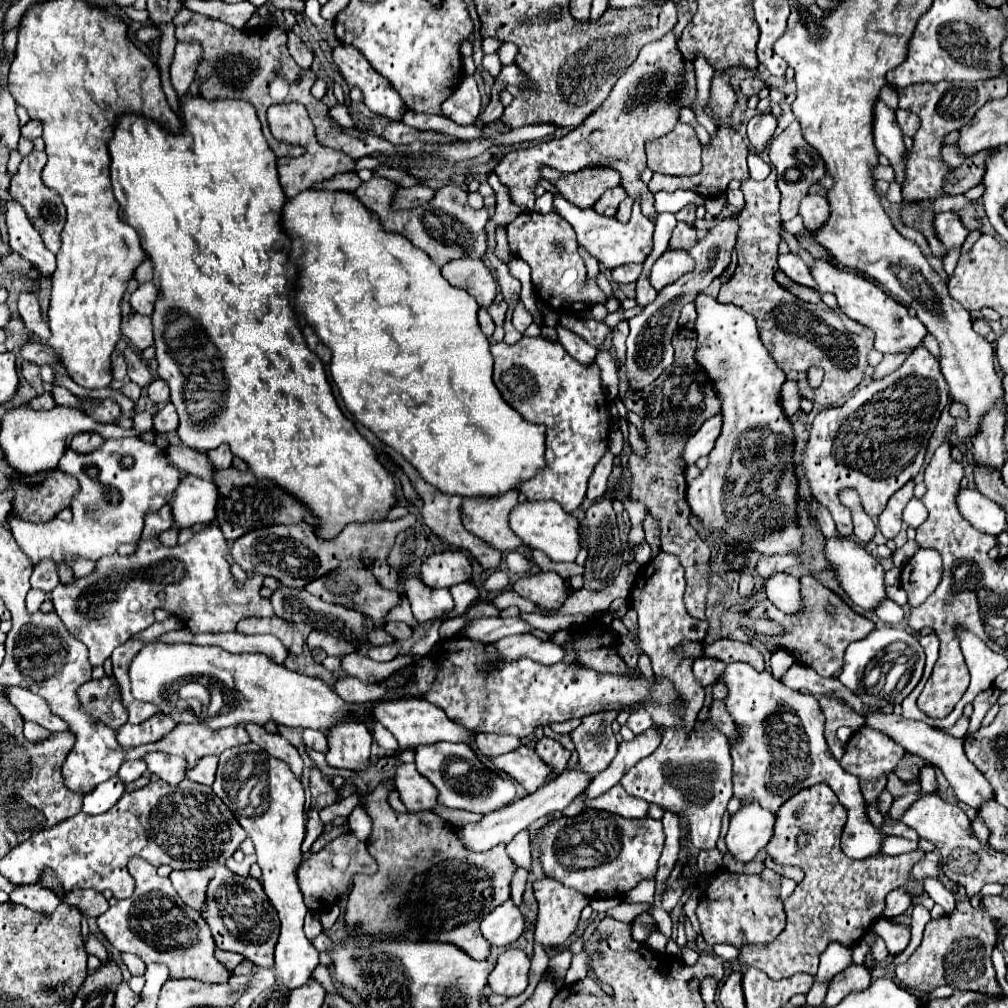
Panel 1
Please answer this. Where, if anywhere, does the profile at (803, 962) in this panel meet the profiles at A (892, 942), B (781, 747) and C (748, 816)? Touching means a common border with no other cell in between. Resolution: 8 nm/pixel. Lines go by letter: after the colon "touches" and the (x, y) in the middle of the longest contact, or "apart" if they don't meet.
A: touches (875, 921)
B: touches (844, 826)
C: touches (772, 832)

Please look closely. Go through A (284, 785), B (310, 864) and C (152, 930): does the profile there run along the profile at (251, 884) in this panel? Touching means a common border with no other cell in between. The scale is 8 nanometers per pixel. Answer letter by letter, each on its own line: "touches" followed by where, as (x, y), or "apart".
A: touches (278, 919)
B: apart
C: touches (209, 928)

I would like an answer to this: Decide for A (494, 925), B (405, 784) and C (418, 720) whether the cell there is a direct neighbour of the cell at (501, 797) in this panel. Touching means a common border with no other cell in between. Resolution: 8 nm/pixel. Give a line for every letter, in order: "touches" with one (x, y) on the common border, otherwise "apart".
A: apart
B: touches (428, 781)
C: touches (442, 741)

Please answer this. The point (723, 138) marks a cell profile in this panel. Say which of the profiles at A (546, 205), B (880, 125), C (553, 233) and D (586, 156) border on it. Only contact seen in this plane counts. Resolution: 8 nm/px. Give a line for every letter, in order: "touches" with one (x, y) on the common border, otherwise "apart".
A: apart
B: apart
C: apart
D: touches (649, 189)

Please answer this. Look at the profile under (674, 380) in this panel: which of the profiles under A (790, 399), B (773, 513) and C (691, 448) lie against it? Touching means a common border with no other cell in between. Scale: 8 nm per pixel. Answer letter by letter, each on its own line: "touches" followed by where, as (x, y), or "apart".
A: apart
B: touches (705, 373)
C: touches (689, 437)

